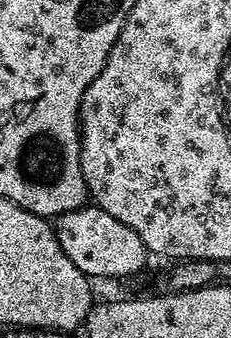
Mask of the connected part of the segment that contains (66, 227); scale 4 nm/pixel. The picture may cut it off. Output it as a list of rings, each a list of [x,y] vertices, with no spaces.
[[[83,206],[65,212],[53,221],[54,233],[58,235],[60,246],[64,246],[64,254],[76,262],[76,266],[86,276],[134,276],[146,264],[148,253],[144,242],[140,242],[140,234],[132,230],[132,226],[124,226],[120,218],[112,218],[103,208]]]

